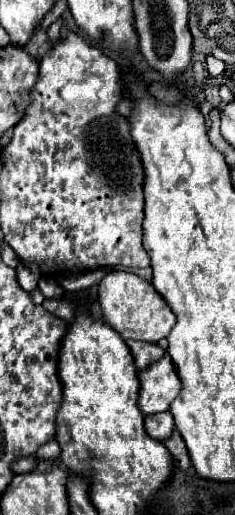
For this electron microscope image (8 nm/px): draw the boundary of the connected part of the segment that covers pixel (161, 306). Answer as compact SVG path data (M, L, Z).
M110 271L98 285L98 301L102 305L104 321L116 329L124 339L138 339L158 343L174 327L174 313L170 305L156 293L154 285L136 273Z

